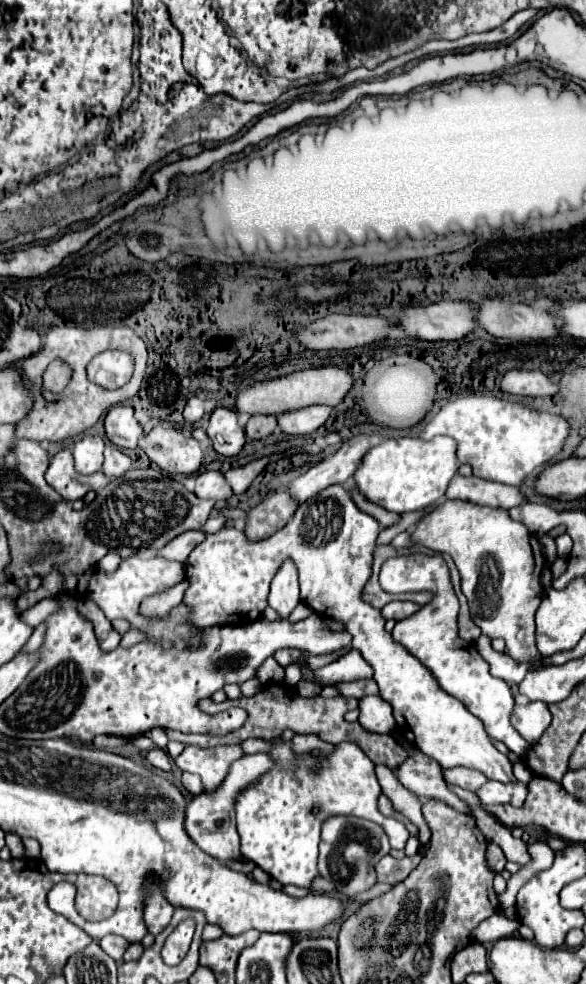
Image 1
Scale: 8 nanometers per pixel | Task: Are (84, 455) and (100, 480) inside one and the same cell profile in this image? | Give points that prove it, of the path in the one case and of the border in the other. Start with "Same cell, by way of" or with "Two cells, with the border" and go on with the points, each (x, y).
Two cells, with the border (70, 447), (72, 449), (72, 453), (74, 456), (75, 470), (80, 475), (88, 476), (91, 474), (95, 474), (95, 472), (101, 471)

